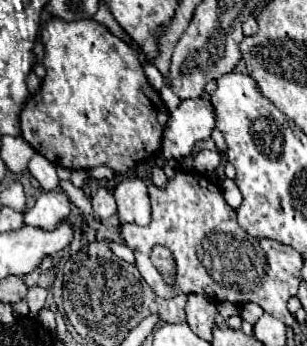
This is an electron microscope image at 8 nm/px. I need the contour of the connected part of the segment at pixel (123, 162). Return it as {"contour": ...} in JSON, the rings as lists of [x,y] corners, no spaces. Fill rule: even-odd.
{"contour":[[[49,19],[45,29],[41,31],[41,37],[45,45],[43,65],[47,75],[43,79],[41,89],[31,95],[23,105],[23,139],[51,163],[67,167],[71,171],[89,171],[97,165],[105,165],[113,169],[113,173],[127,173],[139,161],[157,155],[161,149],[165,123],[169,121],[169,109],[147,81],[143,65],[139,63],[135,51],[93,19],[73,23]]]}

